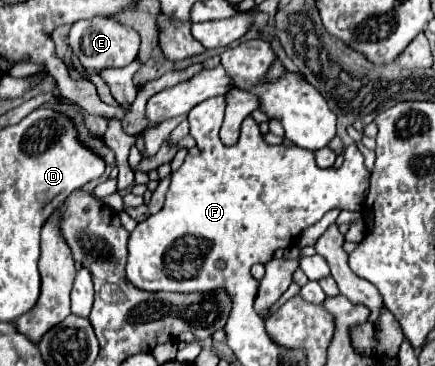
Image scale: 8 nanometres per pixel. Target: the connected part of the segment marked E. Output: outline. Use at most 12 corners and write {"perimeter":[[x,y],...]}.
{"perimeter":[[113,18],[79,20],[69,46],[87,70],[123,68],[139,34]]}

